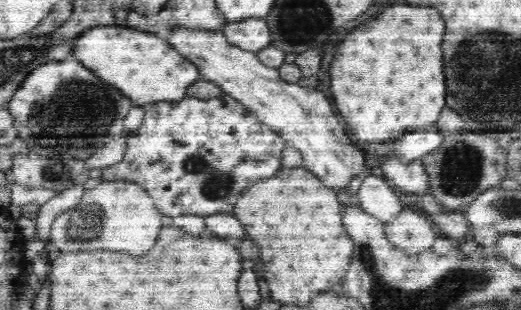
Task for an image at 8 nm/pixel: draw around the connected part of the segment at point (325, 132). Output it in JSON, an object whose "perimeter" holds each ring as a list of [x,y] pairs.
{"perimeter":[[[176,30],[175,32],[168,31],[167,34],[167,39],[174,44],[174,48],[198,67],[200,78],[215,83],[223,94],[239,100],[252,110],[262,123],[270,126],[274,132],[278,132],[288,146],[300,150],[304,160],[303,167],[317,175],[328,189],[346,187],[350,183],[350,179],[356,177],[356,173],[360,173],[364,169],[364,161],[366,161],[364,153],[358,151],[356,145],[348,139],[346,129],[342,127],[340,117],[334,111],[334,105],[320,91],[302,89],[298,85],[292,85],[291,81],[283,80],[277,68],[263,64],[255,52],[244,51],[243,48],[228,43],[227,36],[222,30]]]}

